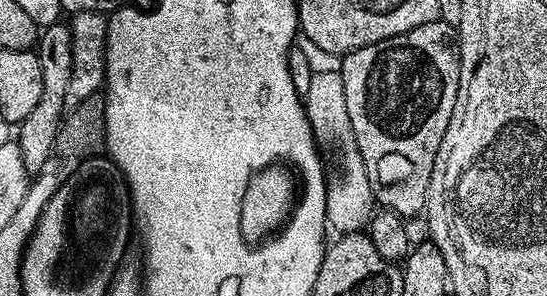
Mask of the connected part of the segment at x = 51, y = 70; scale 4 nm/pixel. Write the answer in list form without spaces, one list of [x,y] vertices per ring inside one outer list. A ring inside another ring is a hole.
[[[66,21],[54,22],[52,26],[42,27],[37,39],[37,53],[41,60],[41,101],[25,120],[18,123],[17,141],[21,160],[25,164],[28,175],[34,176],[48,165],[55,149],[55,137],[59,131],[59,123],[65,113],[65,92],[69,92],[69,76],[73,72],[73,36],[70,25]]]

